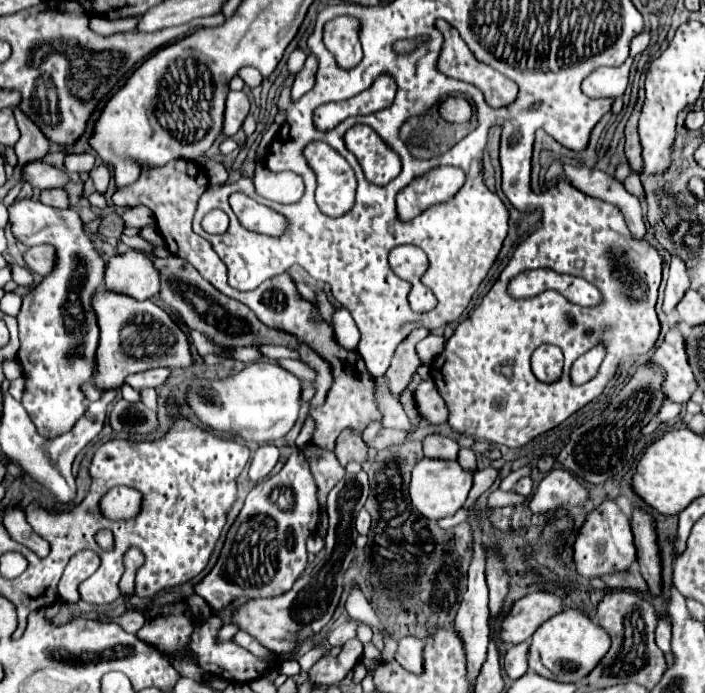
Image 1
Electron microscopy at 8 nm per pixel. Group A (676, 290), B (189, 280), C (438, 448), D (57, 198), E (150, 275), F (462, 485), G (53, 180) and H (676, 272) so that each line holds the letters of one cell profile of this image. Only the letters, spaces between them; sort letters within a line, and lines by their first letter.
A H
B
C
D
E
F
G

